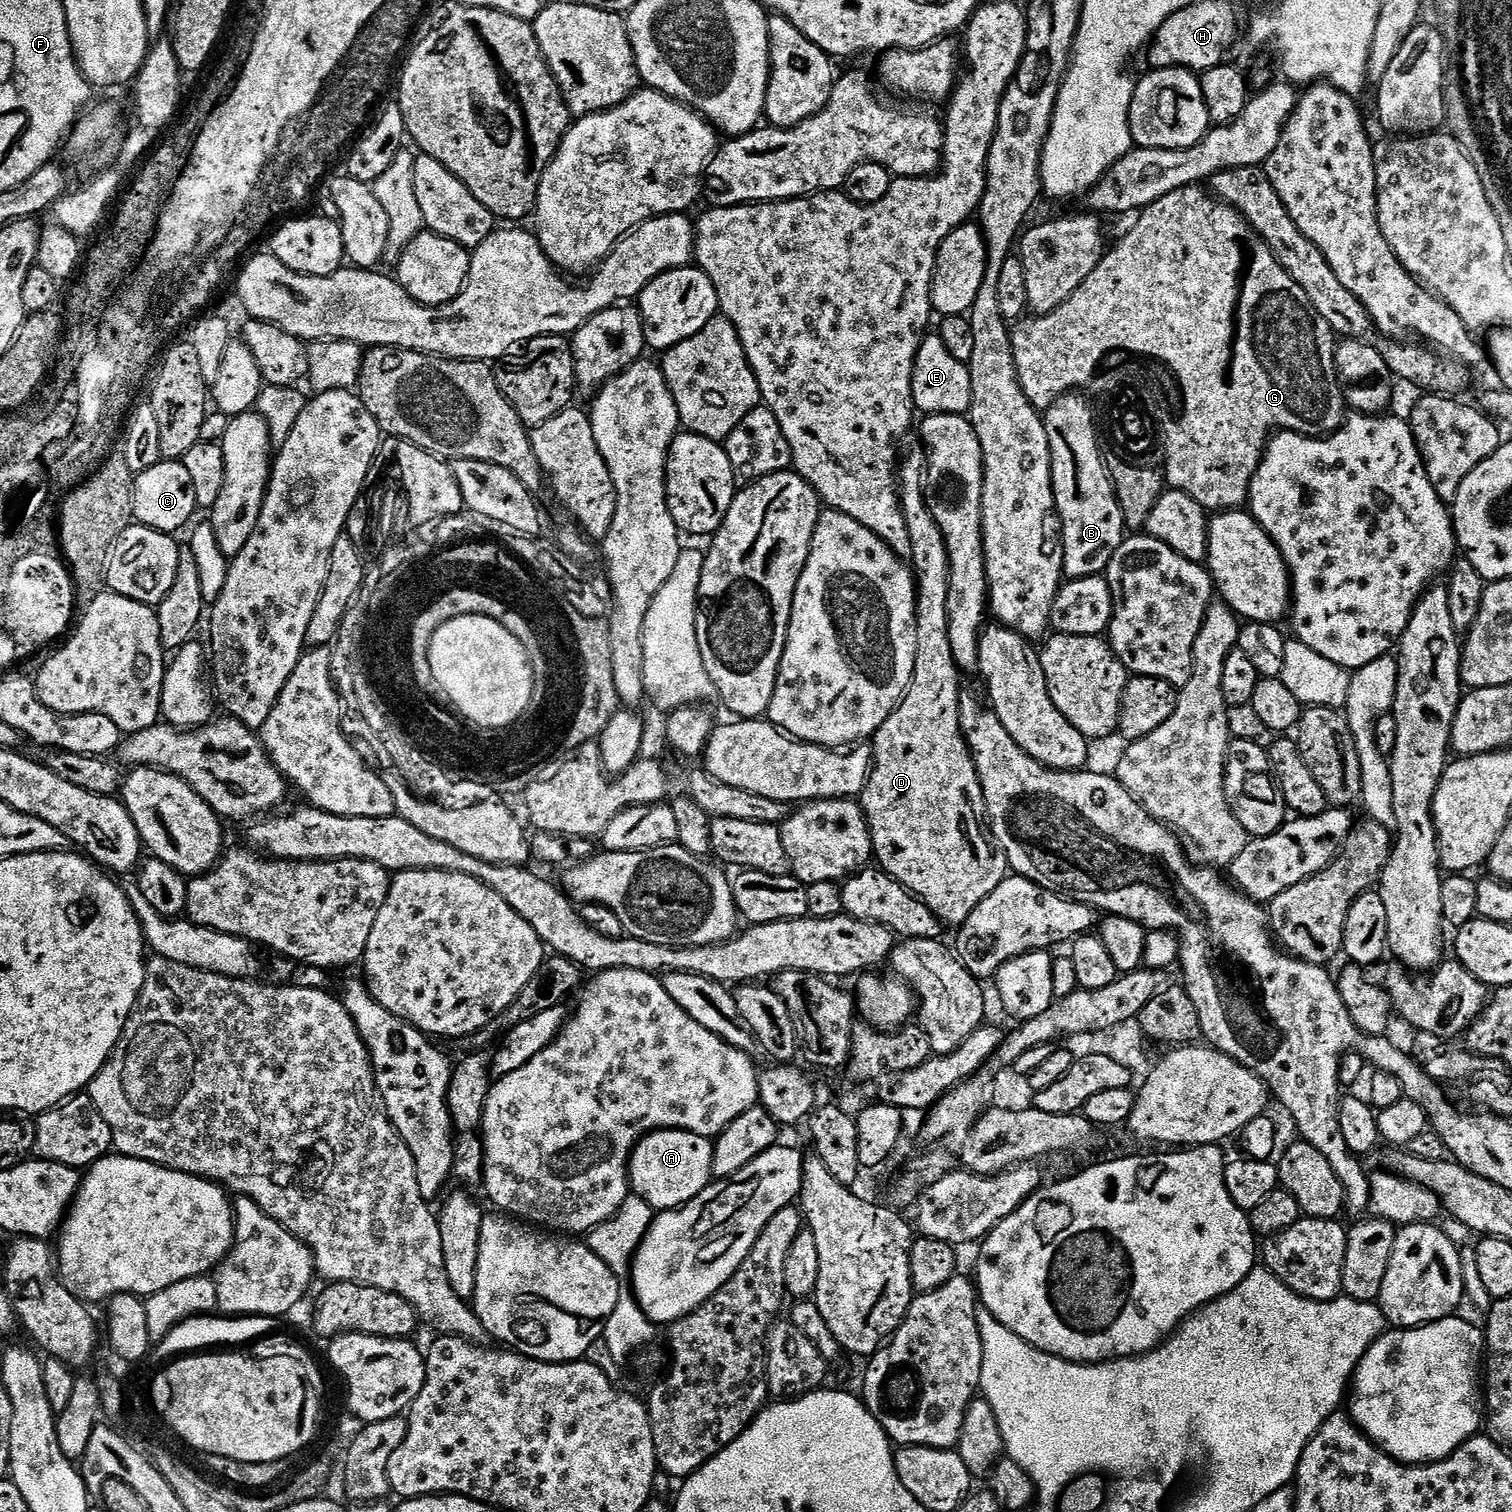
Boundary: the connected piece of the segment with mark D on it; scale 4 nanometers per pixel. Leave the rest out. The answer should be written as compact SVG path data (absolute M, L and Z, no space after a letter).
M916 446L913 452L903 453L902 459L898 464L898 491L900 494L900 509L906 518L906 531L910 534L910 567L916 577L916 653L914 654L914 674L910 686L905 690L904 696L900 699L900 704L886 722L876 731L875 736L871 737L870 747L872 749L872 773L868 776L868 781L864 791L858 797L858 803L864 810L864 817L868 819L868 829L872 831L872 850L874 860L883 871L889 876L893 876L903 888L908 888L926 906L930 906L932 913L945 925L959 926L970 918L970 914L980 905L988 895L993 892L998 885L1004 881L1004 877L1009 875L1008 860L1003 854L998 854L994 847L994 841L990 835L990 829L986 823L986 813L984 811L984 795L982 786L978 778L978 770L972 761L972 755L968 749L968 744L962 734L960 725L960 697L962 689L960 686L961 671L958 669L954 650L950 650L950 630L948 629L948 599L950 598L950 556L946 550L946 538L942 538L942 530L938 522L934 520L932 509L928 507L926 495L926 453L923 447Z

